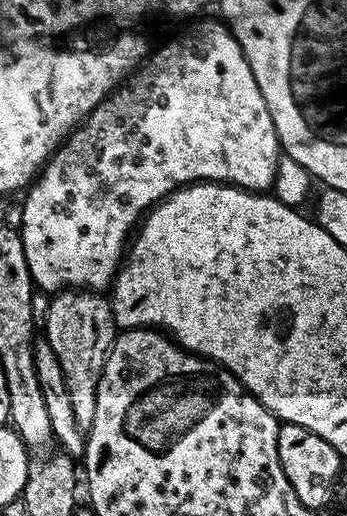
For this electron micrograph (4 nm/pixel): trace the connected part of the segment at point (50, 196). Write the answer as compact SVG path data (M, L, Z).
M197 19L195 22L192 22L197 22L197 24L189 23L187 26L184 26L189 26L189 28L184 28L180 33L177 34L177 36L170 37L169 40L161 46L161 48L153 47L150 55L147 57L147 59L145 59L144 63L141 64L131 76L127 77L127 79L121 83L120 87L114 89L113 92L110 93L109 96L103 100L103 102L100 103L100 105L98 105L97 108L95 108L94 111L92 111L91 114L87 116L87 118L85 118L85 120L82 121L82 123L79 124L75 130L72 131L72 133L68 135L68 139L65 140L55 152L52 153L52 157L48 160L48 163L40 169L36 179L32 181L30 187L23 193L23 196L25 195L24 209L22 209L20 212L20 224L18 223L18 231L20 233L20 237L22 238L22 242L24 243L26 266L32 275L33 285L35 285L39 291L41 288L42 291L48 292L47 294L57 294L65 290L107 289L109 285L113 283L116 273L120 271L120 265L126 255L126 245L129 243L130 237L133 235L134 229L137 227L137 225L139 225L142 217L149 210L155 208L161 200L167 198L171 192L176 191L178 188L184 187L185 184L195 184L197 182L219 182L222 184L234 184L238 188L244 188L247 190L247 192L258 192L261 194L267 193L269 189L271 189L272 183L274 182L274 174L278 170L278 162L280 161L280 157L282 155L282 149L278 134L274 130L274 118L270 118L270 110L266 106L266 98L262 98L262 90L258 90L258 82L254 82L254 74L250 70L250 62L246 62L246 54L242 54L242 46L238 46L238 42L234 38L231 27L221 22L219 19L216 19L217 21L199 20L200 19Z

